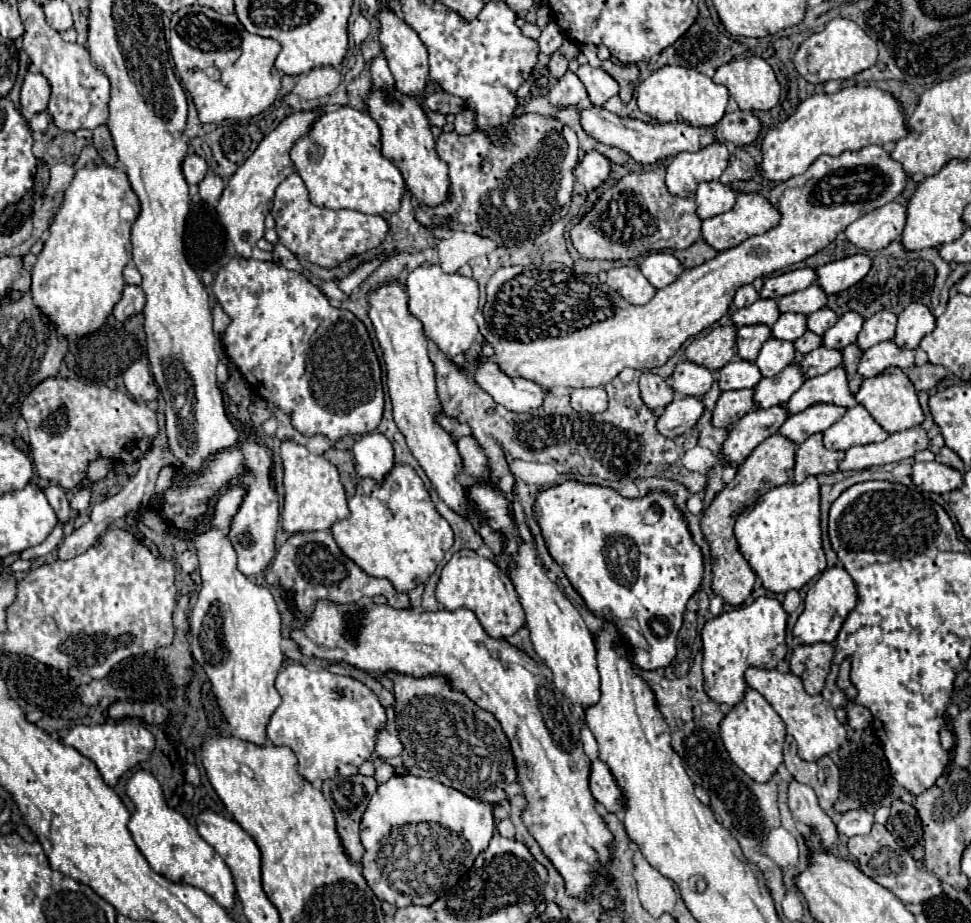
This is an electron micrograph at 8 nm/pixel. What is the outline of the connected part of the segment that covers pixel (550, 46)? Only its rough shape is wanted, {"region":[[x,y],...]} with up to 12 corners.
{"region":[[554,20],[538,38],[540,52],[554,54],[566,38]]}

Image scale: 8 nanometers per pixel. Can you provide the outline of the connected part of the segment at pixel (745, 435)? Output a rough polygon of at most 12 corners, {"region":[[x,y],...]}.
{"region":[[782,404],[754,408],[730,430],[722,448],[728,462],[744,462],[780,430]]}

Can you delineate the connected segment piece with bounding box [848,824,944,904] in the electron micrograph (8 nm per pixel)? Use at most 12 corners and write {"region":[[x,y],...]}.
{"region":[[884,824],[848,840],[860,870],[906,904],[944,892]]}

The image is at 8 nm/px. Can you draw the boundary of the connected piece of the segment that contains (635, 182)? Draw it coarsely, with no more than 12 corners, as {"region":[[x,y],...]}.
{"region":[[658,164],[606,184],[570,230],[586,260],[636,260],[700,238],[696,200]]}

